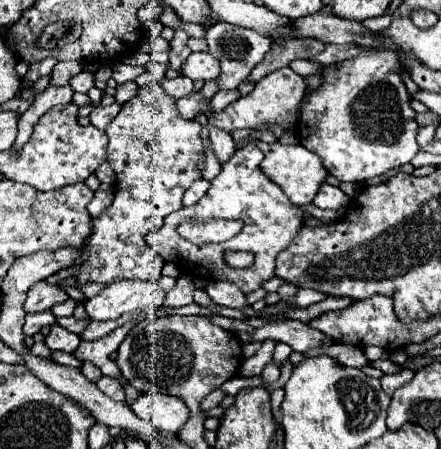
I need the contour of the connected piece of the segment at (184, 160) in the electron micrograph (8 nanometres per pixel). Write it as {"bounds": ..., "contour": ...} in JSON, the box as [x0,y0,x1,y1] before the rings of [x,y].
{"bounds":[73,82,203,286],"contour":[[[149,82],[147,86],[139,88],[137,94],[123,104],[121,112],[111,120],[107,126],[109,146],[107,146],[107,160],[111,168],[117,174],[115,182],[115,198],[111,206],[101,214],[92,218],[92,233],[87,236],[85,246],[81,250],[81,256],[75,260],[77,272],[73,274],[77,278],[77,286],[99,282],[99,284],[111,284],[117,280],[149,280],[159,282],[163,258],[153,252],[151,246],[147,246],[145,236],[149,232],[159,230],[163,224],[163,218],[175,210],[179,210],[181,198],[185,190],[201,178],[201,156],[203,156],[203,140],[201,140],[201,124],[195,120],[183,120],[177,112],[175,100],[169,98],[163,88],[155,82]]]}

